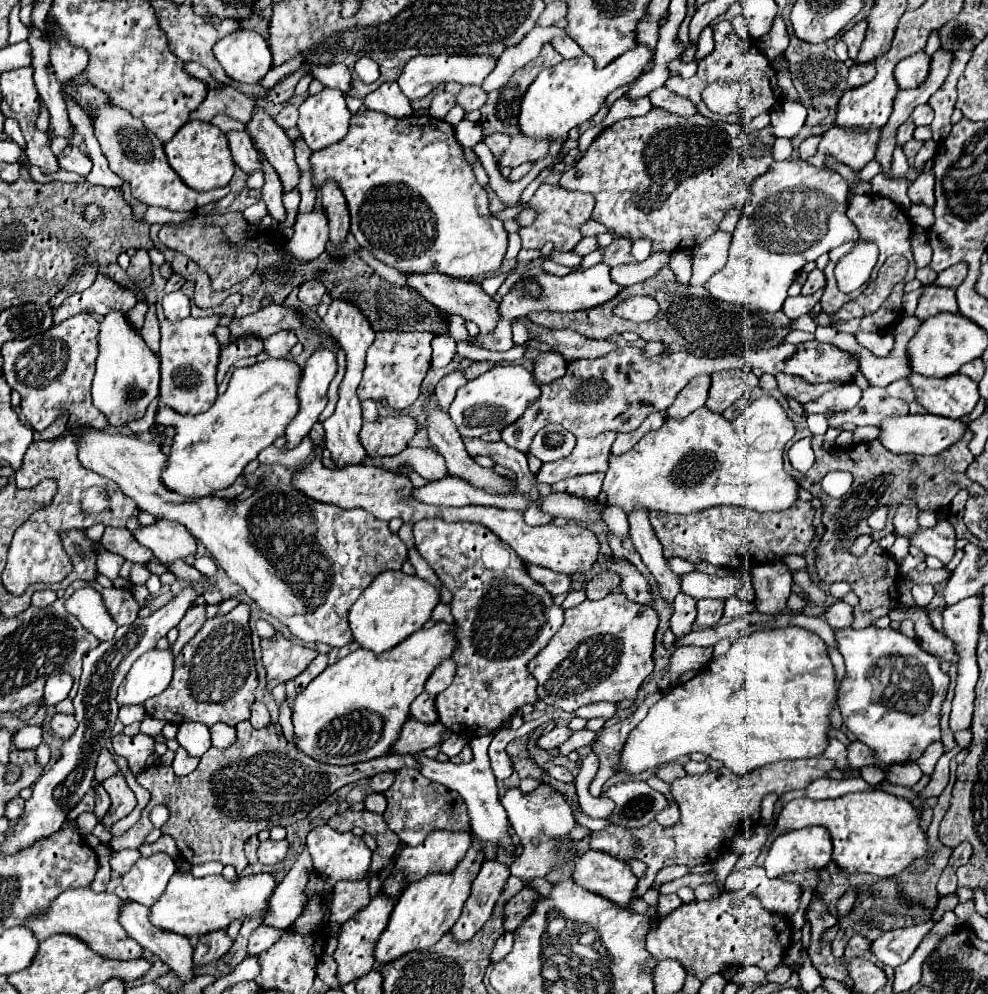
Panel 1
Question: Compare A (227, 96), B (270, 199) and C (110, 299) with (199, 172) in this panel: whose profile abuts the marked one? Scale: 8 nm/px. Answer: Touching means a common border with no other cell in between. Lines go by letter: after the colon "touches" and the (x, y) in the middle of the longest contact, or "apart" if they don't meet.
A: touches (199, 119)
B: apart
C: apart

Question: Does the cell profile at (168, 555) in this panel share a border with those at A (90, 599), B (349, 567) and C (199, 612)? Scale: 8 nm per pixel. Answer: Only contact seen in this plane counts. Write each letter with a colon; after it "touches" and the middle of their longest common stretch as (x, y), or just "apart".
A: apart
B: touches (183, 525)
C: apart

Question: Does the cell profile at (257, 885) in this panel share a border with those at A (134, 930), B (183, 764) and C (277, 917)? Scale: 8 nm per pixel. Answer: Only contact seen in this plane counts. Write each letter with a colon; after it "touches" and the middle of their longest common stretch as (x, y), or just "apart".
A: touches (163, 929)
B: apart
C: touches (268, 901)

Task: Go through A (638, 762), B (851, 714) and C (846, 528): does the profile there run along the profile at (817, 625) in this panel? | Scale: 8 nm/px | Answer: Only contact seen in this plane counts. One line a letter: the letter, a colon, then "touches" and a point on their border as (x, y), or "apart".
A: touches (810, 631)
B: touches (834, 638)
C: apart

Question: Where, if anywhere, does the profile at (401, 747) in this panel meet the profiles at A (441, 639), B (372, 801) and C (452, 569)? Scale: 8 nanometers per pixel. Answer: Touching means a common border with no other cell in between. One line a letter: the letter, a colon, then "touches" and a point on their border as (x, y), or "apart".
A: touches (399, 734)
B: apart
C: touches (443, 724)

